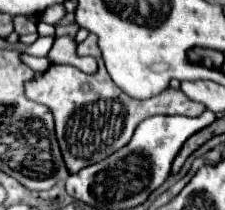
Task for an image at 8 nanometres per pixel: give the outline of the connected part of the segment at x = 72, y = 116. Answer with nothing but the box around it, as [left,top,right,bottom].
[24,35,206,173]

